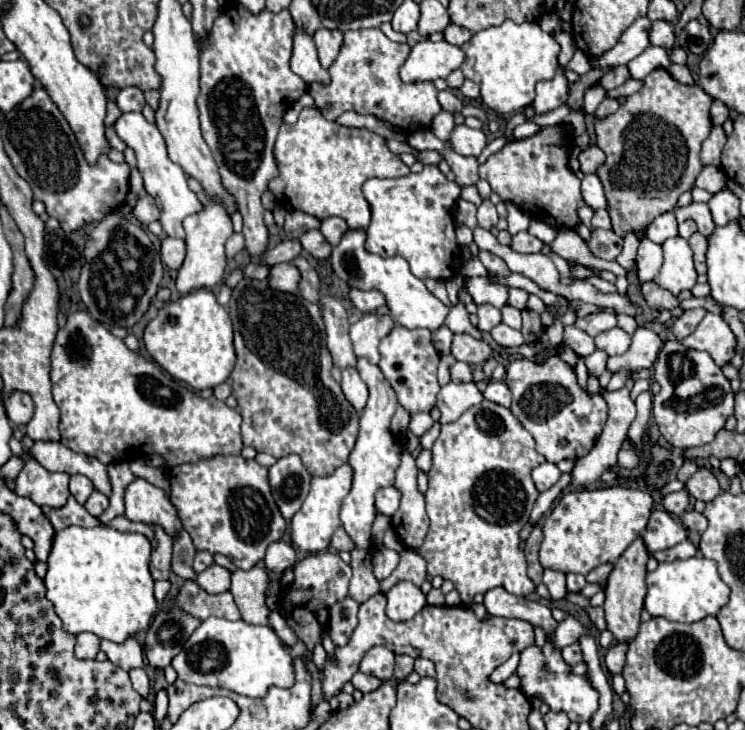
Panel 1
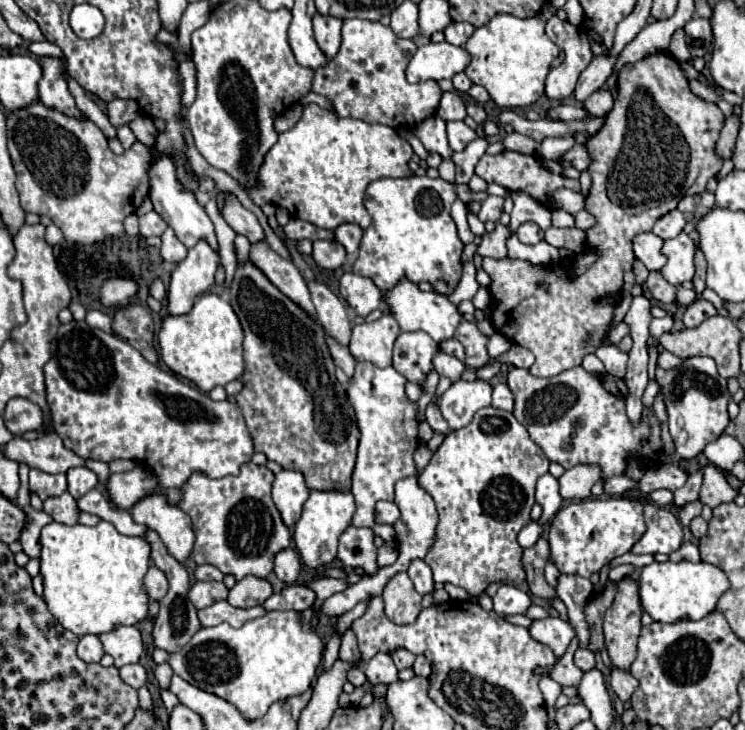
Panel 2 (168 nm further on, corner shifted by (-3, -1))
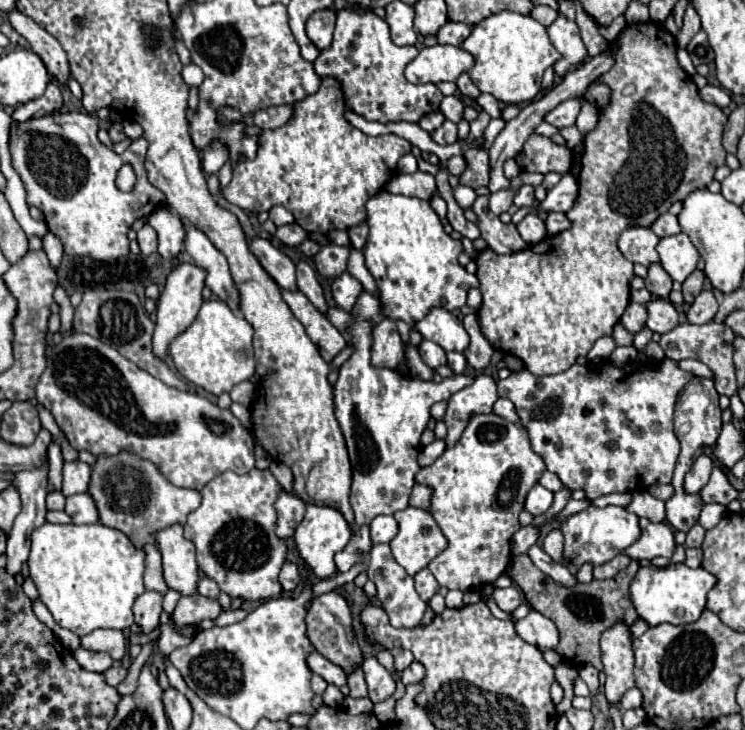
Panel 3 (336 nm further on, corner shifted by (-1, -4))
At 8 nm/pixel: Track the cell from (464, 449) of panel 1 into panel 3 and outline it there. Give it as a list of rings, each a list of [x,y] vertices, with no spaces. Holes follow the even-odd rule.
[[[475,414],[455,448],[445,450],[431,466],[419,470],[415,482],[433,486],[435,492],[431,498],[431,514],[449,540],[449,546],[429,564],[431,574],[441,586],[449,590],[483,588],[485,584],[493,584],[507,570],[511,562],[511,538],[521,528],[517,516],[523,510],[527,492],[537,484],[543,472],[545,462],[531,450],[527,430],[513,422],[507,422],[497,414]]]

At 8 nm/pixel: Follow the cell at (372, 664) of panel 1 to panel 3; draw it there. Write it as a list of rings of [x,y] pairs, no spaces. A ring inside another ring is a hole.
[[[367,658],[363,662],[363,674],[367,680],[367,690],[369,690],[369,700],[373,704],[387,700],[395,692],[395,682],[391,674],[377,662],[377,658]]]

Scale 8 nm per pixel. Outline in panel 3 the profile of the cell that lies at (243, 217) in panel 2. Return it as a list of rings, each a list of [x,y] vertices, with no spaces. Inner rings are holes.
[[[263,238],[249,240],[249,248],[257,256],[265,272],[279,284],[281,290],[289,290],[289,292],[297,290],[295,264],[283,252],[279,252],[269,240]]]

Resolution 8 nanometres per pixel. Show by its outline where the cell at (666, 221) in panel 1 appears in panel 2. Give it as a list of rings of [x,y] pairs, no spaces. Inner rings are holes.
[[[675,209],[675,211],[669,211],[665,217],[661,217],[655,223],[653,233],[661,239],[673,239],[675,235],[679,235],[683,231],[685,223],[687,223],[687,217],[679,209]]]

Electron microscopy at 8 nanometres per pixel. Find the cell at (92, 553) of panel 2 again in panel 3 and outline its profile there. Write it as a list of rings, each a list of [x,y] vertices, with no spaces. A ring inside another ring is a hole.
[[[45,522],[31,534],[29,574],[39,590],[39,600],[47,606],[59,626],[75,632],[77,636],[85,636],[95,628],[127,630],[133,624],[133,602],[141,592],[145,592],[143,570],[145,552],[137,550],[123,532],[103,524],[77,526]]]

